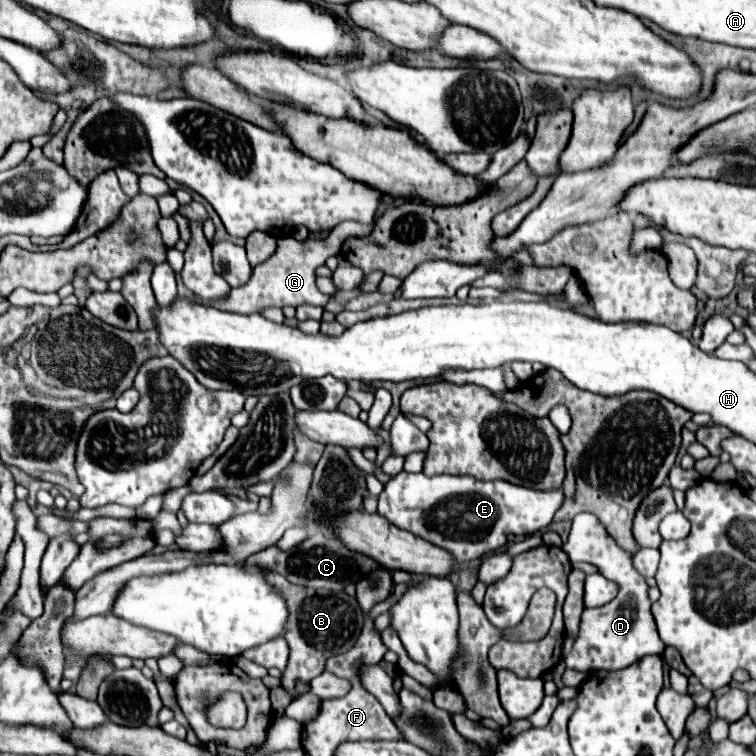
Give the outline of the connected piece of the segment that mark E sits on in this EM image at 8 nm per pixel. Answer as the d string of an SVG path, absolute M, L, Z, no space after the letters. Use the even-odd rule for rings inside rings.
M402 471L384 485L378 497L378 513L392 525L444 547L460 563L470 563L488 551L504 547L510 533L526 537L546 529L562 503L562 489L538 491L508 481L480 481L470 475L428 477L424 473Z

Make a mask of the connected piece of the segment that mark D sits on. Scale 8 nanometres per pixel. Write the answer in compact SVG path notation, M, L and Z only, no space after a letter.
M578 513L572 519L570 535L568 541L562 545L562 549L570 557L570 561L588 561L596 565L606 579L618 583L620 587L618 595L610 603L596 609L586 609L586 613L582 615L574 649L564 657L566 667L584 673L594 669L614 671L614 669L624 669L646 655L662 655L666 645L662 643L656 631L656 623L650 613L648 583L632 563L634 555L622 549L616 543L616 539L608 535L604 525L592 513Z

